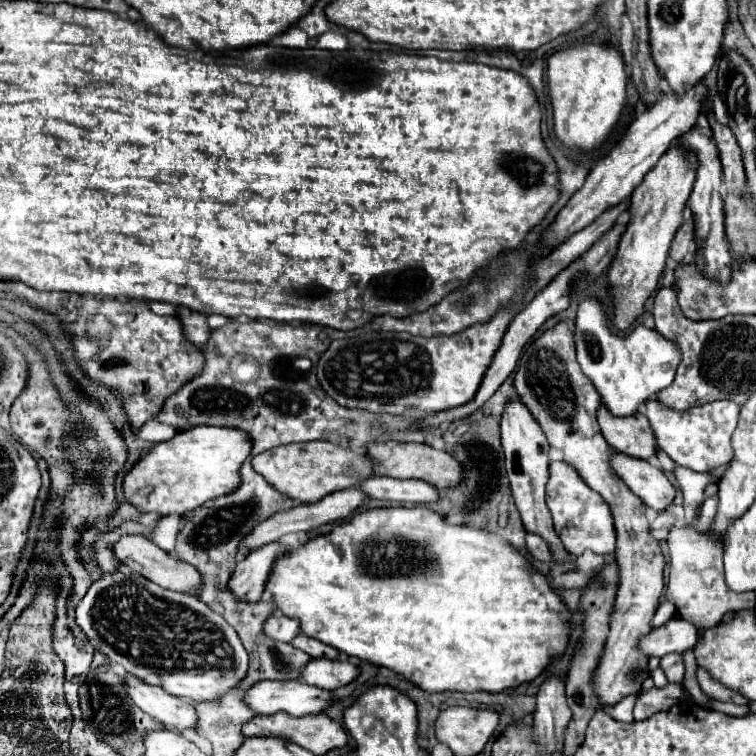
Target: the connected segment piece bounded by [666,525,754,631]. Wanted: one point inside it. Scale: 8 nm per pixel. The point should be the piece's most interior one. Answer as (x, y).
(696, 584)

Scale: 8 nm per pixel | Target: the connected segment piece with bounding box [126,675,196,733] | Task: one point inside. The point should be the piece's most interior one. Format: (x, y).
(177, 714)

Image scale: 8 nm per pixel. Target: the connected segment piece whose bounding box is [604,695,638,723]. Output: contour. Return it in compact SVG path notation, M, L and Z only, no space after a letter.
M632 695L632 697L624 697L624 699L622 699L618 705L614 705L614 707L606 707L604 711L606 711L610 717L618 719L618 721L624 721L624 723L632 723L632 721L634 721L634 715L632 715L632 707L634 707L636 699L638 699L638 695Z

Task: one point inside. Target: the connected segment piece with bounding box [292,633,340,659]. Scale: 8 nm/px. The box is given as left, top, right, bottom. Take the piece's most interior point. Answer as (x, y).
(316, 649)

